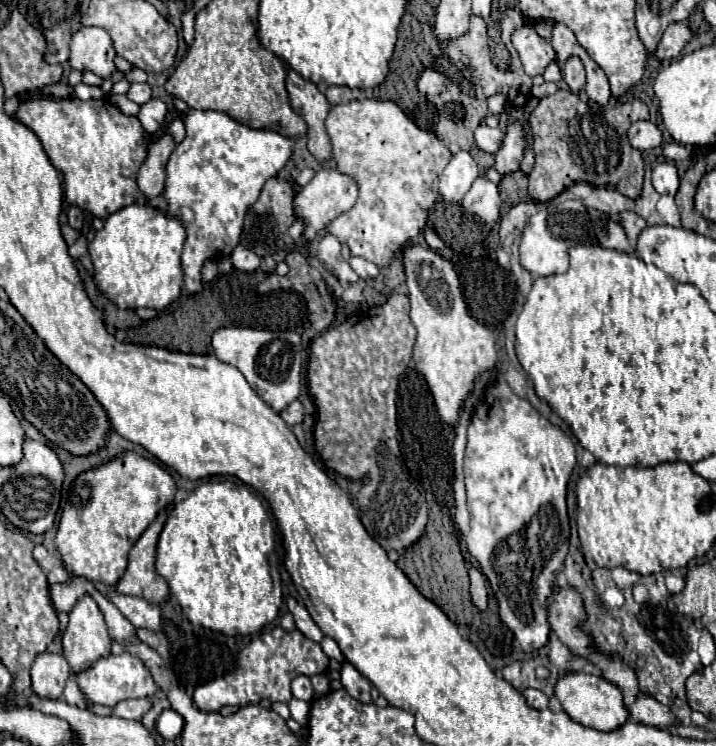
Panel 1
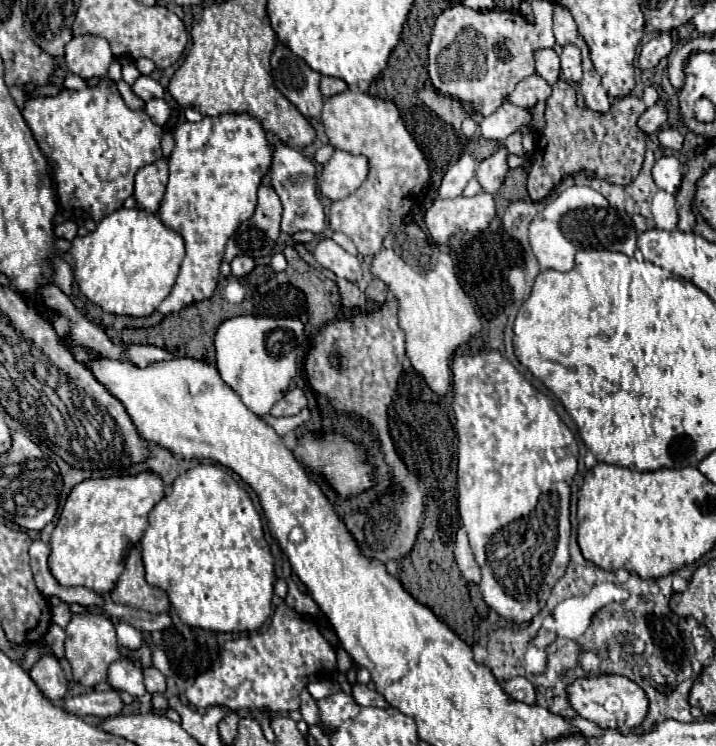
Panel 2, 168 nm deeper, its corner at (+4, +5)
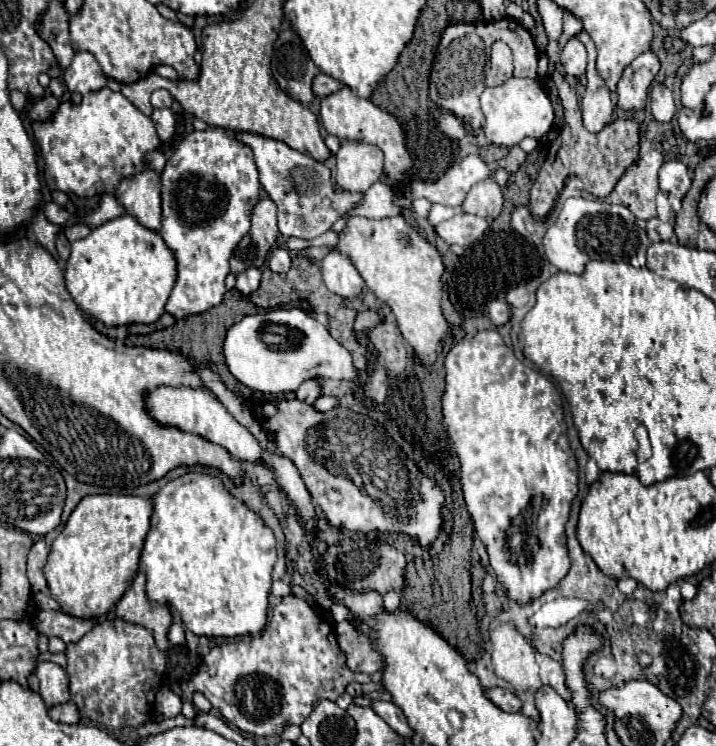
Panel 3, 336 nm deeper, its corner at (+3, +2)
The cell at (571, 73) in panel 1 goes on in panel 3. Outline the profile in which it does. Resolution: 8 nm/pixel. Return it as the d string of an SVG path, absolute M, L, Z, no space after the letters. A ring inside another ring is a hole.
M576 38L568 40L568 44L562 50L560 62L562 62L566 74L576 76L576 78L584 76L584 72L586 72L586 48L584 48L584 44L578 42Z

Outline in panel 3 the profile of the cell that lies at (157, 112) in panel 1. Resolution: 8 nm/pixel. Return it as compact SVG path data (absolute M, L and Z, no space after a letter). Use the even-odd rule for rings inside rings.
M154 108L150 118L154 120L154 126L156 126L156 132L158 132L160 140L164 140L164 142L170 140L170 136L174 134L174 124L176 124L172 110L168 110L168 108Z

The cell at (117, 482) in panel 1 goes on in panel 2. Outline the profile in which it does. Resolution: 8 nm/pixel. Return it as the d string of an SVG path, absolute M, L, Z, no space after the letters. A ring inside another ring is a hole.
M155 473L137 477L87 479L73 487L51 535L49 569L63 587L87 587L107 595L117 583L125 557L147 529L147 515L163 499L163 481Z

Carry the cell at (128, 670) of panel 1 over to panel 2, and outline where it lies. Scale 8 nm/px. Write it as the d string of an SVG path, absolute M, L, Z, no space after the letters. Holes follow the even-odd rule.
M115 661L109 667L109 685L115 689L123 689L129 695L138 699L139 709L137 714L145 714L151 711L152 695L143 685L143 673L137 669L131 661Z

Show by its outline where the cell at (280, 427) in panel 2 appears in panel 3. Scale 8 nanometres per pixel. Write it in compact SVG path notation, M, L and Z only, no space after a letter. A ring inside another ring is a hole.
M320 396L312 406L314 406L314 410L318 410L318 412L330 412L336 404L338 404L338 398L332 398L332 396Z

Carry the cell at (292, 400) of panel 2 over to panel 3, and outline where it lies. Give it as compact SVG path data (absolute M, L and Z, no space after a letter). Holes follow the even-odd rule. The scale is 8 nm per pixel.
M306 380L300 384L300 388L294 392L298 400L306 402L306 404L312 404L318 396L320 396L320 386L316 380Z

